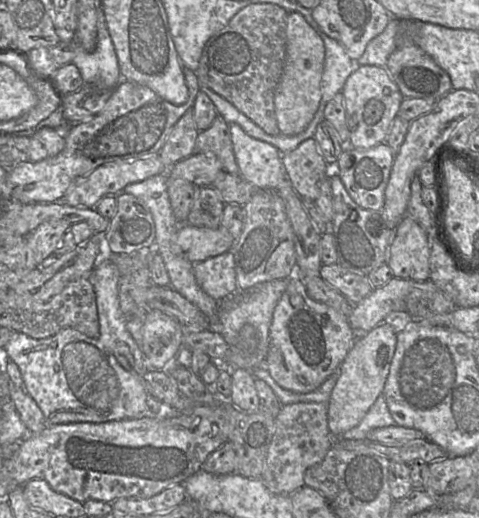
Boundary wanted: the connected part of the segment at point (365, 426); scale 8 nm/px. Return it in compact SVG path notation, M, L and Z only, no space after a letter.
M382 394L373 403L361 421L353 428L345 431L340 438L346 440L367 439L367 434L380 427L393 425L394 421Z

